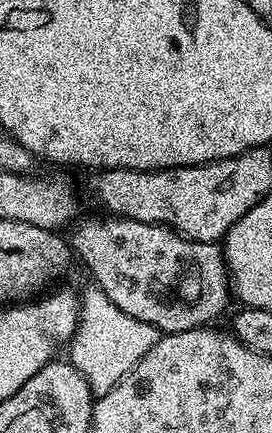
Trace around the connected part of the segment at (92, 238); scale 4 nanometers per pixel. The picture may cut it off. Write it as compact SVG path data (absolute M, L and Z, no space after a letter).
M105 216L105 219L78 217L69 232L67 241L72 253L81 257L82 264L93 277L90 279L107 292L107 300L111 300L115 308L123 308L127 316L135 316L135 320L143 320L143 324L156 326L161 334L187 332L196 326L210 325L214 321L212 318L224 312L229 298L231 302L229 272L225 269L225 256L218 243L193 242L168 226L116 216Z

